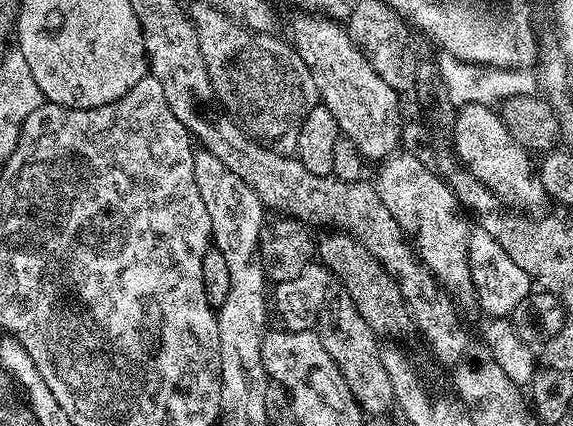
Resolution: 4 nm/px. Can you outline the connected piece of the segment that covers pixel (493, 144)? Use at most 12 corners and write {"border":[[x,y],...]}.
{"border":[[492,106],[458,108],[454,154],[504,206],[548,202]]}

